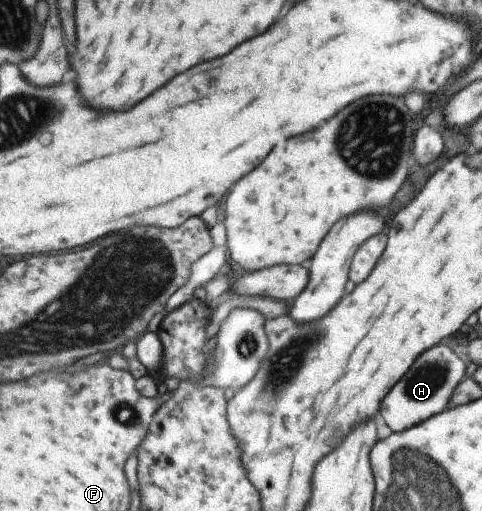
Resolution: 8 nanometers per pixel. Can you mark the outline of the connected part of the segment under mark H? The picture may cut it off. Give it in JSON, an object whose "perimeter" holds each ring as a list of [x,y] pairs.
{"perimeter":[[[447,345],[430,347],[413,361],[413,365],[405,371],[405,377],[401,377],[401,381],[397,381],[397,385],[393,385],[393,389],[389,389],[389,393],[381,399],[379,415],[392,432],[409,429],[447,408],[455,385],[465,375],[465,363],[453,352]]]}

